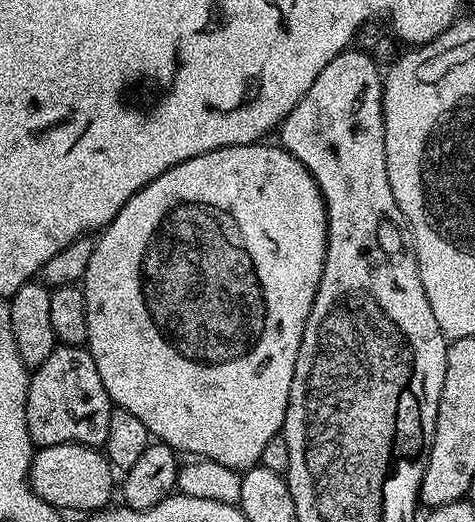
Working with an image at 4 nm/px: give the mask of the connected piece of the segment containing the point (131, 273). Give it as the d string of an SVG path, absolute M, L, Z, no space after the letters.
M269 142L236 144L235 146L227 146L219 150L211 150L199 158L191 158L187 162L183 162L163 174L159 174L159 178L155 178L147 186L143 186L143 190L136 192L123 206L123 210L119 210L119 214L115 214L112 222L96 237L90 264L86 268L83 279L85 305L87 306L87 338L85 339L85 344L89 349L91 358L95 358L95 366L99 369L99 378L103 378L103 386L107 386L109 399L113 401L116 407L135 414L135 418L139 418L139 422L143 422L143 426L147 426L150 437L156 438L162 444L171 446L174 452L178 454L189 452L185 454L202 460L223 462L223 466L238 470L248 470L254 467L260 461L263 450L267 447L267 442L271 442L271 438L279 435L285 427L285 415L287 414L289 395L291 394L291 378L295 374L295 358L299 354L299 346L303 338L305 323L311 314L311 306L315 302L315 294L317 293L317 287L323 274L328 229L329 223L327 222L327 214L325 213L325 200L321 196L321 191L317 189L313 175L295 157L286 152L284 148L280 146L272 148Z

